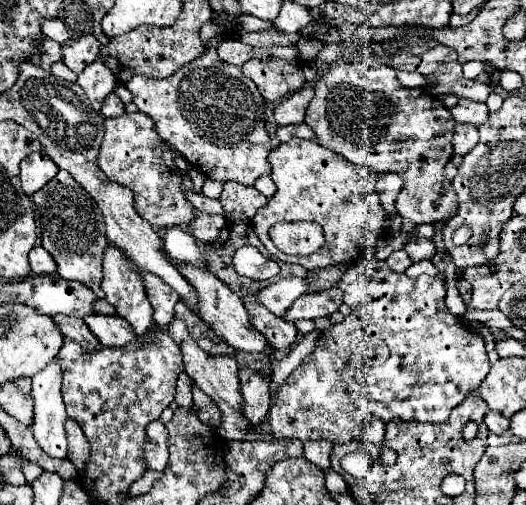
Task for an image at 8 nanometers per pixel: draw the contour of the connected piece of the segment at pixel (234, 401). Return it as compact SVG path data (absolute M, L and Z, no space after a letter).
M174 319L170 323L170 337L180 345L182 349L182 355L184 355L184 371L188 373L188 377L206 393L210 395L218 409L222 411L222 427L220 427L220 433L222 437L226 439L250 439L250 437L256 437L260 431L254 431L254 429L246 429L246 421L242 421L242 397L238 397L238 363L234 357L228 357L228 355L218 355L218 357L210 357L206 355L198 343L190 337L188 329L186 329L186 323L180 321L180 319Z

